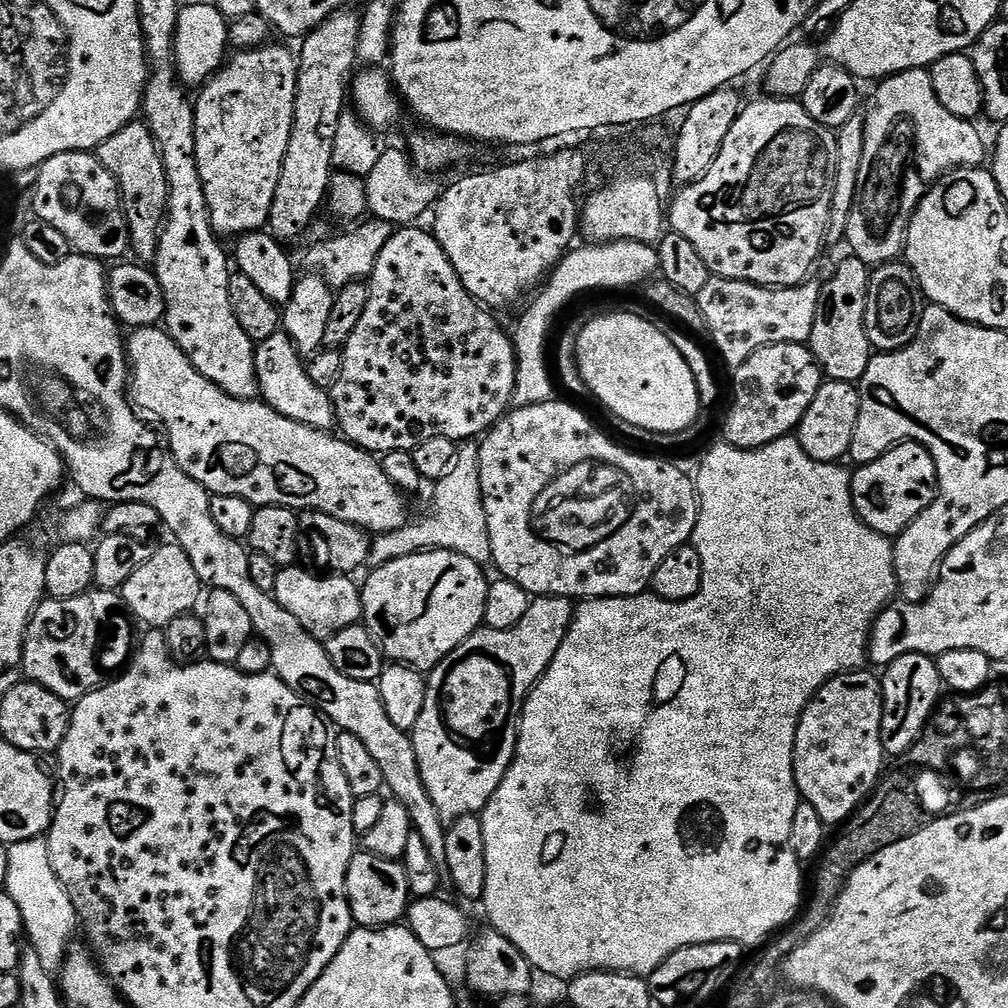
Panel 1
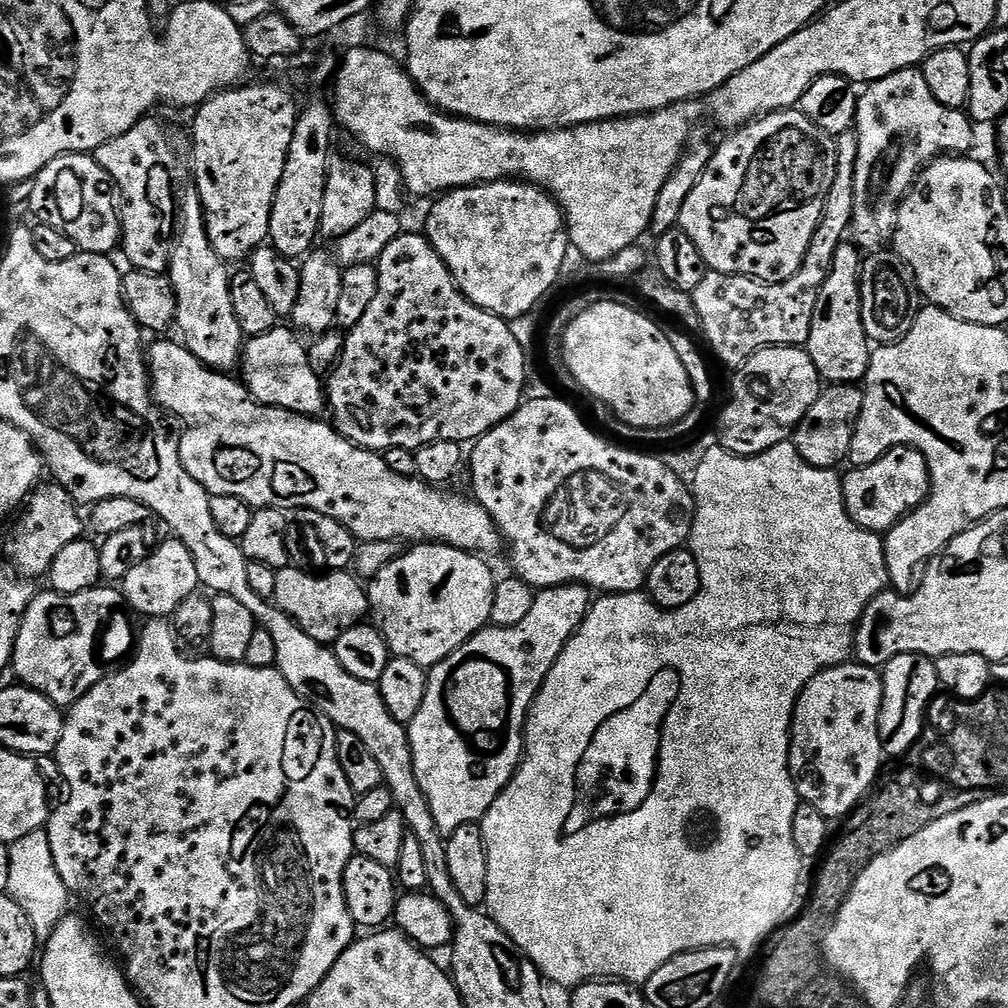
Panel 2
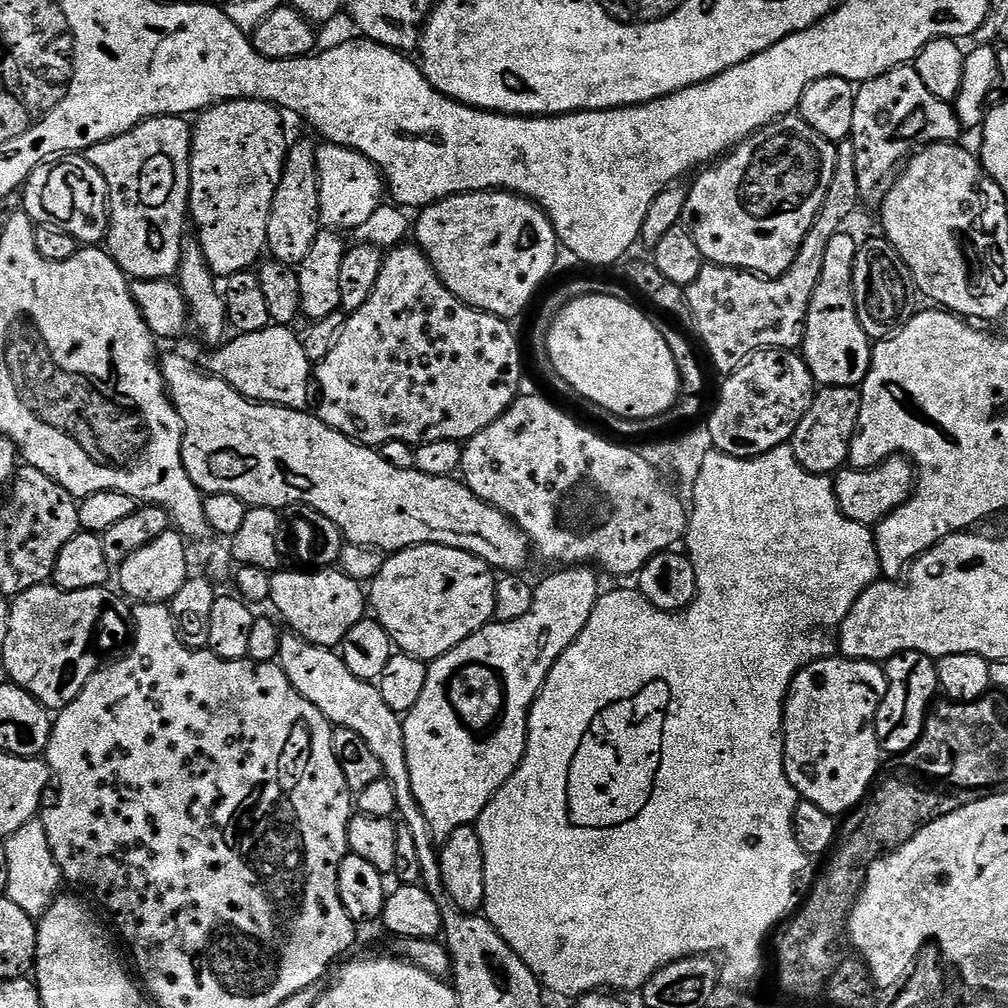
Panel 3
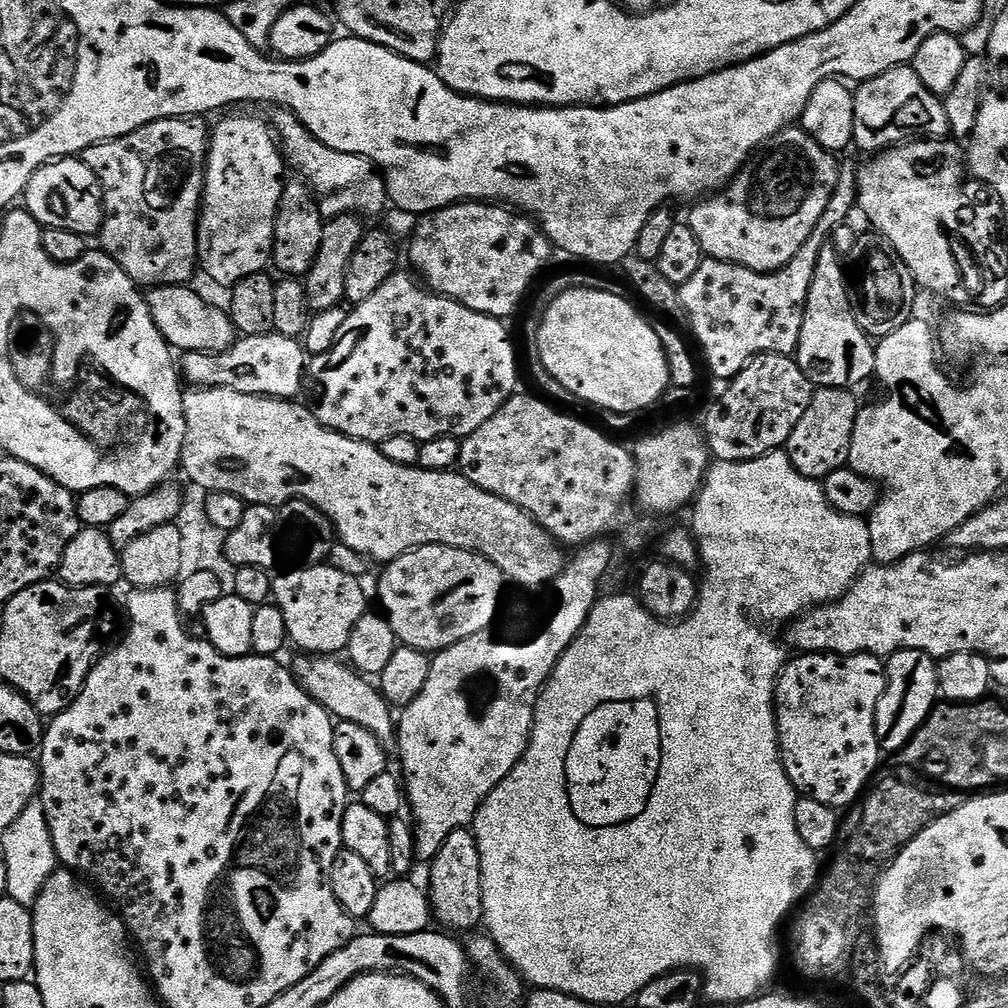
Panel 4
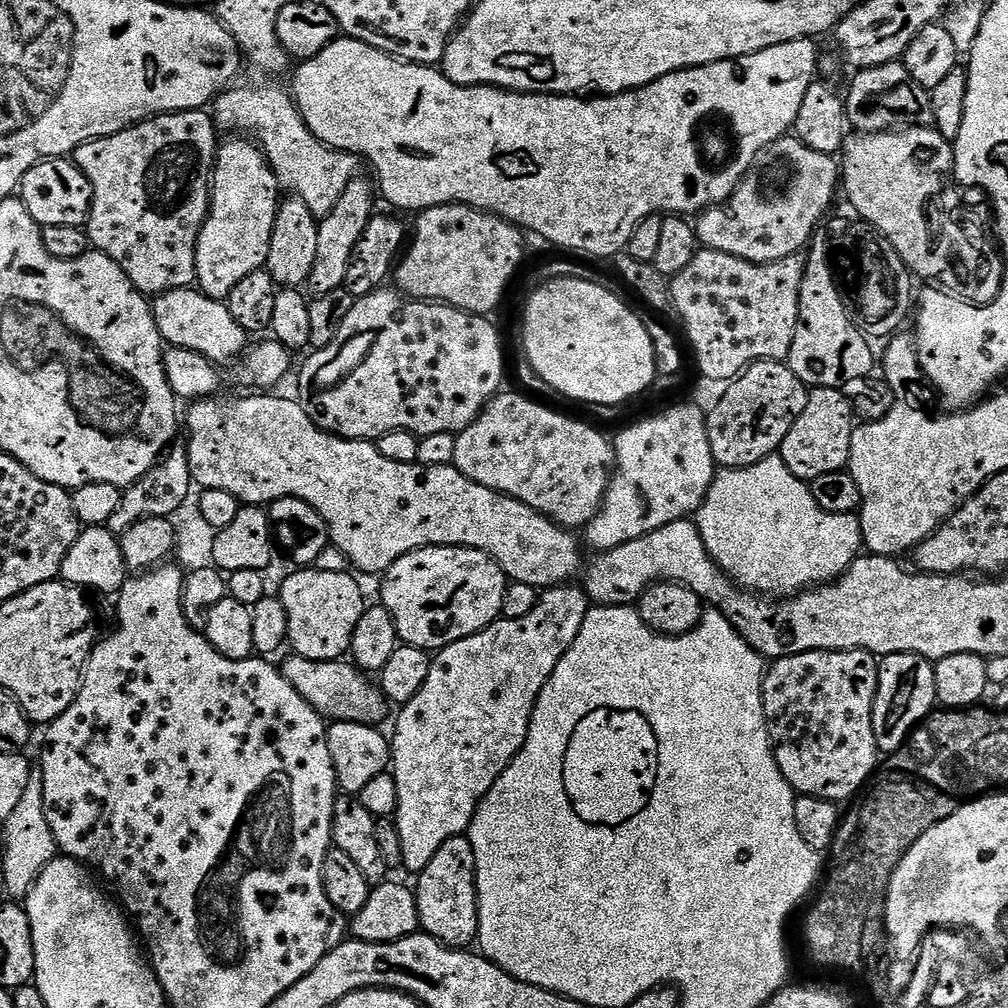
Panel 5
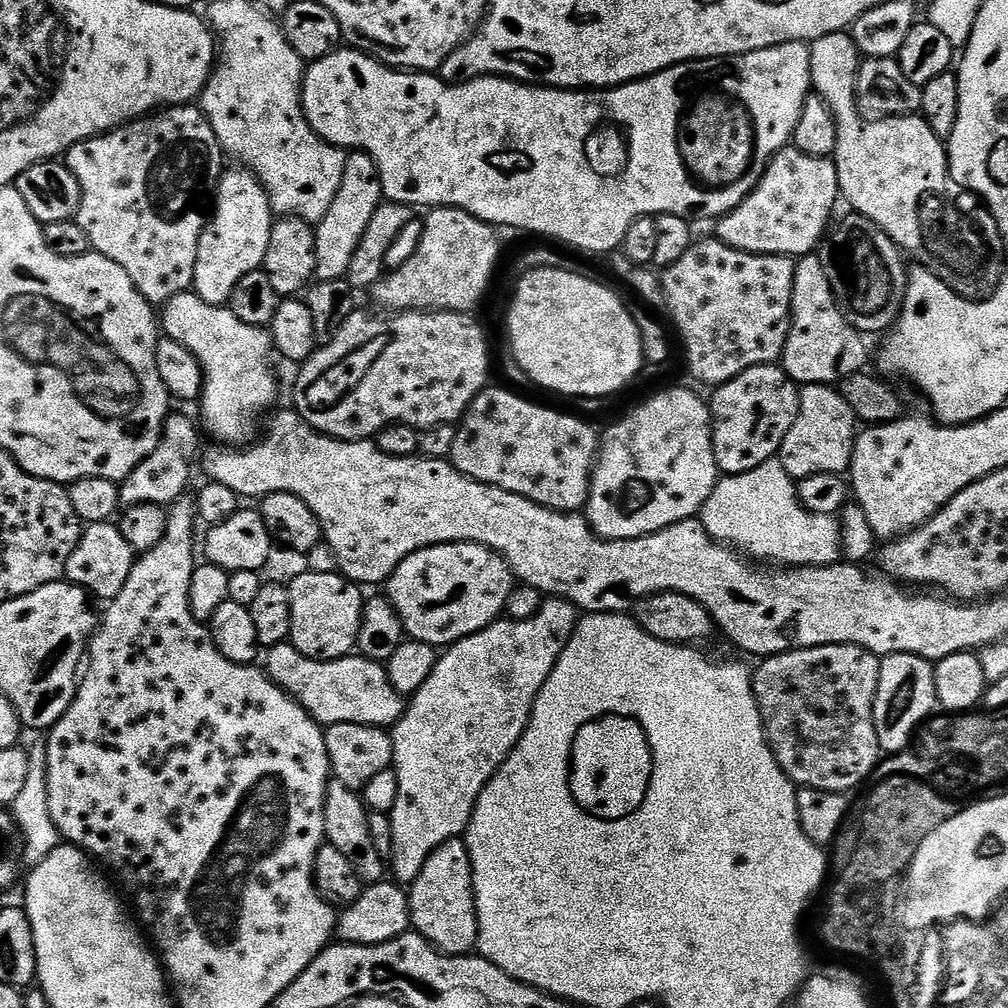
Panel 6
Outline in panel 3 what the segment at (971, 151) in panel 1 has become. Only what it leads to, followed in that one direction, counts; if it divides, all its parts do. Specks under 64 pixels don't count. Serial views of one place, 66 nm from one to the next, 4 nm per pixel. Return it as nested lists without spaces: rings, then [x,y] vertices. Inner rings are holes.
[[[915,67],[891,68],[886,74],[863,81],[856,89],[854,126],[850,137],[850,142],[854,146],[854,166],[858,170],[858,190],[861,201],[865,205],[880,205],[902,162],[907,161],[913,152],[927,148],[930,144],[959,141],[960,135],[962,129],[956,117],[955,107],[949,101],[934,98],[934,94],[926,90],[922,78],[918,78]]]

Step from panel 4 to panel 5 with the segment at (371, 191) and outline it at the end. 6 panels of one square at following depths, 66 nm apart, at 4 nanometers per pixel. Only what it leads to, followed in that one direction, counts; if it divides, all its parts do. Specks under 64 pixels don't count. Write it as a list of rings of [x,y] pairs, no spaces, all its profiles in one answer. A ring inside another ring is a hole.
[[[276,84],[240,87],[233,86],[216,97],[214,123],[217,129],[224,131],[225,128],[228,134],[243,134],[259,144],[281,189],[294,194],[297,200],[304,200],[316,217],[328,216],[338,198],[342,198],[342,190],[357,179],[357,157],[351,152],[339,152],[320,141],[306,126],[287,87],[279,88]]]

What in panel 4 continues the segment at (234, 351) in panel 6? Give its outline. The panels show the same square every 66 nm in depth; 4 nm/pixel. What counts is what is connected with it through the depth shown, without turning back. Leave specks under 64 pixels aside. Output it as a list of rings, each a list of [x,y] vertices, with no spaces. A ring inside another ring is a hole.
[[[167,284],[161,288],[147,289],[148,309],[162,334],[173,349],[186,352],[224,352],[238,339],[236,327],[223,307],[211,308],[192,286]]]

